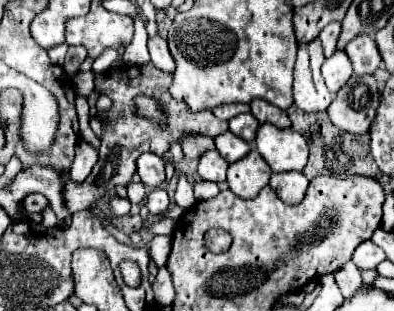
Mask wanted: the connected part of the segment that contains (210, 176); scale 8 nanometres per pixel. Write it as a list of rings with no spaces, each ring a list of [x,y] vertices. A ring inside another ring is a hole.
[[[211,150],[207,154],[203,154],[203,158],[199,160],[199,176],[203,180],[209,180],[209,182],[215,182],[215,184],[221,184],[225,182],[225,172],[227,172],[227,162],[223,162],[223,158],[219,158],[219,152],[217,150]]]

